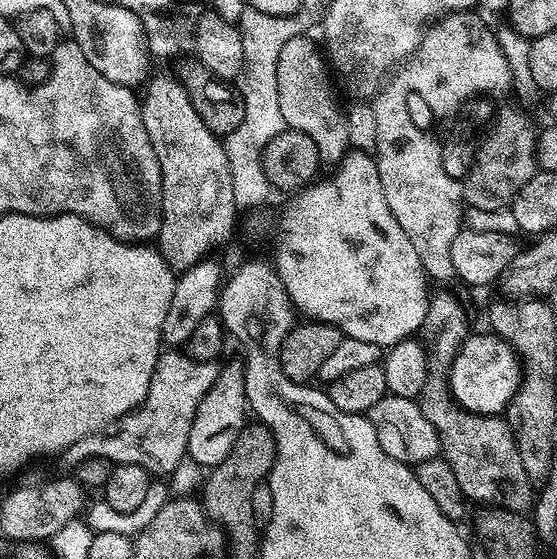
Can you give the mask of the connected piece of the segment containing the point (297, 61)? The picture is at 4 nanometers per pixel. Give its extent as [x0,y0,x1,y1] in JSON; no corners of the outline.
[277,36,352,168]

